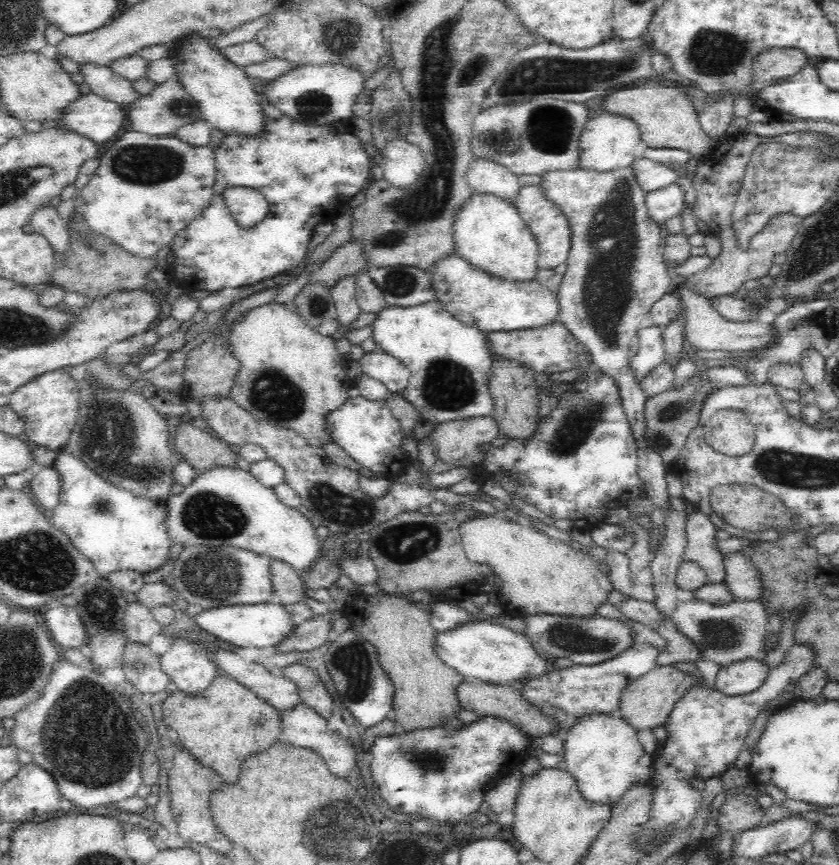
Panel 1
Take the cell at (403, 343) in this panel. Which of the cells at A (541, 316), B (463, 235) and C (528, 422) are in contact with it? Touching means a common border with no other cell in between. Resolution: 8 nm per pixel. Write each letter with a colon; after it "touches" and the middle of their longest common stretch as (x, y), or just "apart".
A: touches (459, 319)
B: apart
C: touches (489, 386)

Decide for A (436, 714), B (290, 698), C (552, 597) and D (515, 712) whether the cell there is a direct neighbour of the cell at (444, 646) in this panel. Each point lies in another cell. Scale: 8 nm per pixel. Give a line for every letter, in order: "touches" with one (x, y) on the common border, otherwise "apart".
A: touches (445, 662)
B: apart
C: apart
D: touches (487, 681)

